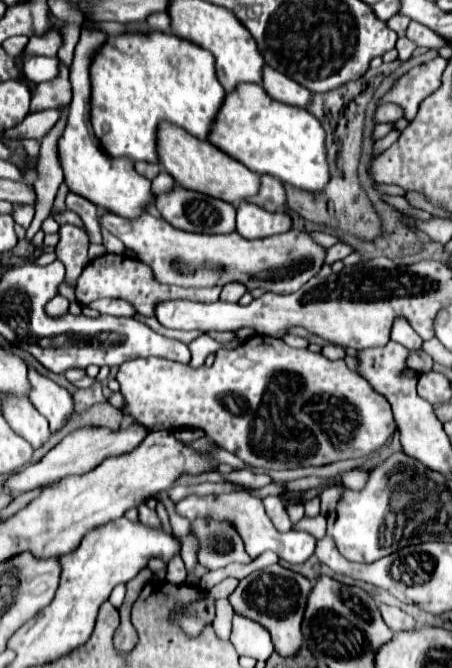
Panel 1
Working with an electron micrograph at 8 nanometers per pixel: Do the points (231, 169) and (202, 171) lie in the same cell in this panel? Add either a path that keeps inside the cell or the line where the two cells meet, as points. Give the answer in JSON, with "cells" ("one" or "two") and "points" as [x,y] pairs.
{"cells":"one","points":[[216,171]]}

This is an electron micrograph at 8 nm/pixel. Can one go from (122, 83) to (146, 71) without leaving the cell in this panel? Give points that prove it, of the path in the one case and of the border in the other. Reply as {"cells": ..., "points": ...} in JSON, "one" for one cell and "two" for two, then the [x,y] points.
{"cells":"one","points":[[134,79]]}

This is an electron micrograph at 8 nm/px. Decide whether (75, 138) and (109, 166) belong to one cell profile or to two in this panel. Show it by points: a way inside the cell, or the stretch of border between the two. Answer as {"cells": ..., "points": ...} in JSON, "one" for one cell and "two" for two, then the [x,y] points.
{"cells":"one","points":[[87,159]]}

